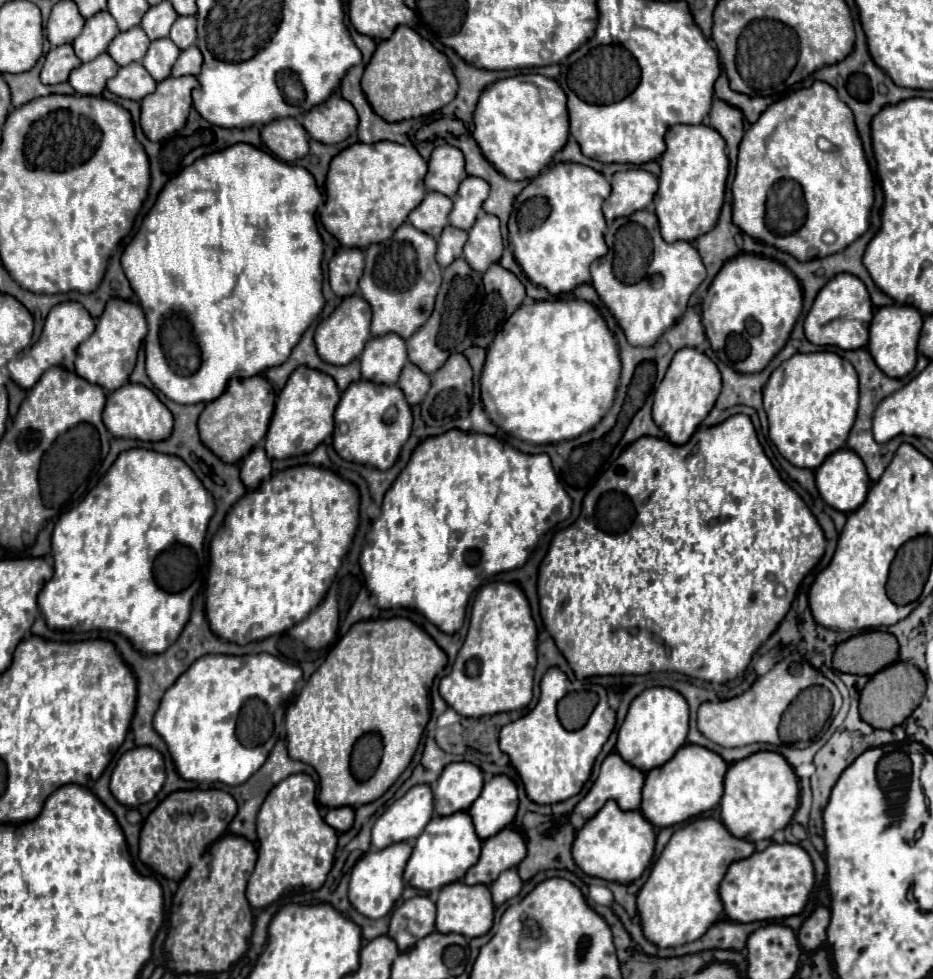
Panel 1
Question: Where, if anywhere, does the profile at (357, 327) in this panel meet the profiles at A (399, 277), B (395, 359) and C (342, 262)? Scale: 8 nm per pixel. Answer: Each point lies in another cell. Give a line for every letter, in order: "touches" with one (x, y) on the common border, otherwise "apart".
A: touches (370, 311)
B: touches (363, 347)
C: touches (349, 295)

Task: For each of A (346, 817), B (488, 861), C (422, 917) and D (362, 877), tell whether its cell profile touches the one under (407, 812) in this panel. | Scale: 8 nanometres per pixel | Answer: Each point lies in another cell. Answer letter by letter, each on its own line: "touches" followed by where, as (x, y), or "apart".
A: apart
B: apart
C: apart
D: touches (392, 843)

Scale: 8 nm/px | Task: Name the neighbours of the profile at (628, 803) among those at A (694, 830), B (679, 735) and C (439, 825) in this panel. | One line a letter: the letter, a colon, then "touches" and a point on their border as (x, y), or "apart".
A: apart
B: touches (629, 763)
C: apart

